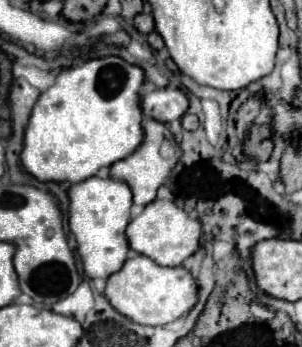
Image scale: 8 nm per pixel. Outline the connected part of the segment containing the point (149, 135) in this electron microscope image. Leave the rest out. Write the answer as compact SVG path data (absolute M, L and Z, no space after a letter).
M145 118L143 128L145 128L143 144L131 156L127 156L127 158L123 158L123 160L119 160L119 162L115 162L111 166L111 178L127 182L131 186L131 190L133 190L133 202L139 204L139 206L147 206L149 202L153 202L157 198L157 190L163 186L163 182L169 176L169 172L175 168L175 164L171 164L171 160L165 160L167 164L163 164L163 158L159 156L159 148L163 144L163 140L167 136L171 136L167 124L151 120L151 118Z

